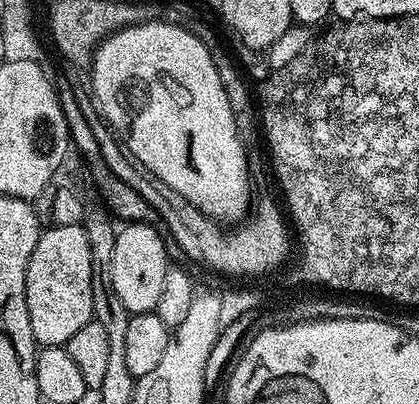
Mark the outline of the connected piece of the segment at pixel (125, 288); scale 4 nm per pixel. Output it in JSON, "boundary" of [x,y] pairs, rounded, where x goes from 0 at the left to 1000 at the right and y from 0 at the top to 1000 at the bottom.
{"boundary":[[[294,554],[277,572],[265,641],[265,686],[270,718],[279,718],[279,738],[289,738],[289,750],[298,755],[303,772],[320,777],[370,770],[403,661],[391,597],[394,587],[375,579],[368,554]]]}

